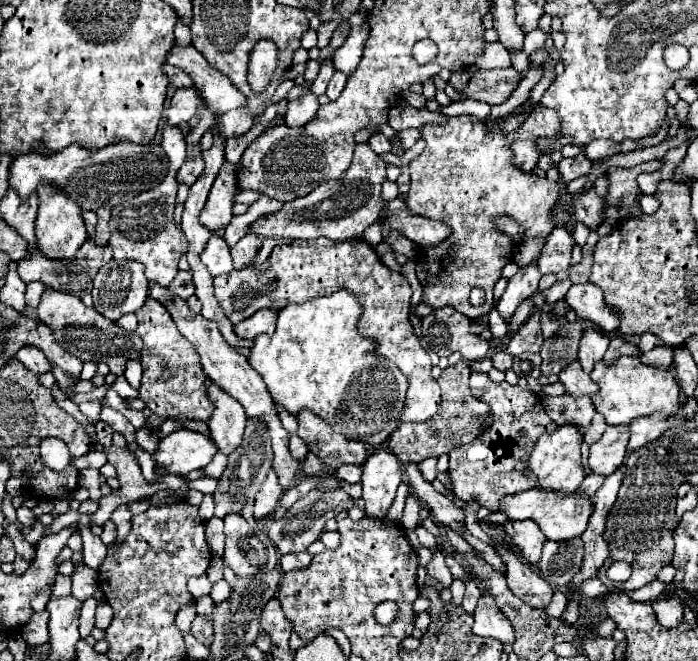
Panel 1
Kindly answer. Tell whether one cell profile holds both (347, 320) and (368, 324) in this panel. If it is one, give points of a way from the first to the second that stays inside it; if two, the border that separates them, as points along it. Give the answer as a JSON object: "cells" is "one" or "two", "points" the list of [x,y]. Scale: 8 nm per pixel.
{"cells":"two","points":[[349,293],[352,293],[355,297],[357,297],[362,307],[362,313],[357,323],[358,334],[364,335],[367,339],[372,339],[375,351]]}

